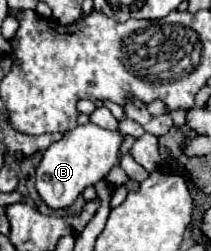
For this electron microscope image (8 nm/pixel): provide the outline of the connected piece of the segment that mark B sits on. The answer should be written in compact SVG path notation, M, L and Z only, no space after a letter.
M92 122L86 126L76 126L74 130L66 132L62 140L54 142L50 148L44 150L42 160L36 168L36 190L42 202L48 208L68 208L74 200L84 192L84 188L94 186L100 182L112 166L118 164L122 146L122 134L100 128Z

